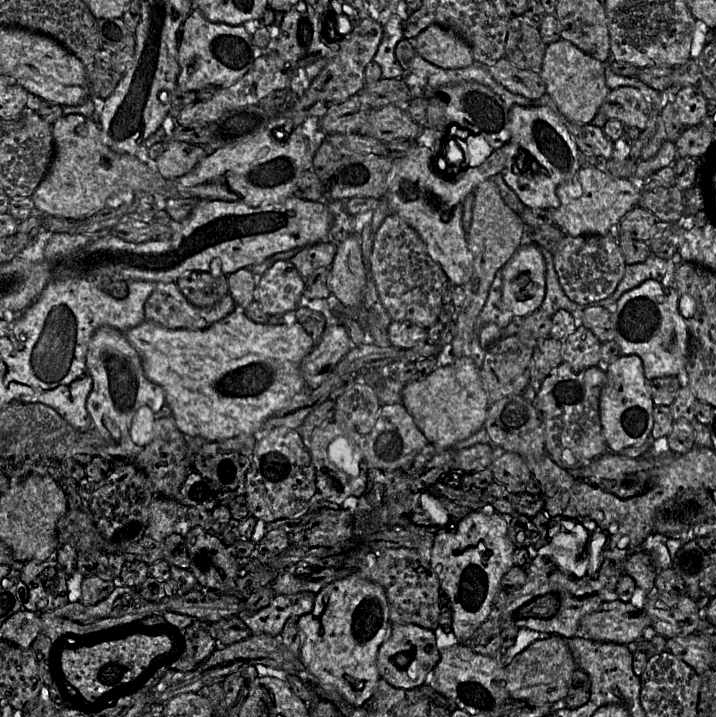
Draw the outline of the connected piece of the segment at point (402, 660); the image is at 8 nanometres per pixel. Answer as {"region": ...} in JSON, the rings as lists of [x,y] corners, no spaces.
{"region":[[[391,624],[387,638],[379,646],[376,665],[380,678],[390,685],[413,689],[428,681],[440,657],[433,630],[415,624]]]}

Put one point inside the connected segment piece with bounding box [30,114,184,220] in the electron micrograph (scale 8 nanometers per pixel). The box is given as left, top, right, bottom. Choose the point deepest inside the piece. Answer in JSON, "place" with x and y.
{"place":[85,172]}

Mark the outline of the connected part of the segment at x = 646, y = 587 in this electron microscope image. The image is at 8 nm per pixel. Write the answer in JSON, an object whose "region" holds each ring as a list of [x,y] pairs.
{"region":[[[637,551],[624,564],[624,573],[630,575],[636,583],[636,589],[629,602],[637,608],[644,608],[646,598],[656,590],[658,569],[647,552]]]}

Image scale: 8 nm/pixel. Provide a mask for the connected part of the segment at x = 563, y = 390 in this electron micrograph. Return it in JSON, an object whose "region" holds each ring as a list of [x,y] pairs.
{"region":[[[563,361],[540,383],[534,405],[543,423],[546,454],[563,469],[585,466],[609,451],[599,412],[605,380],[603,365],[575,372]]]}

